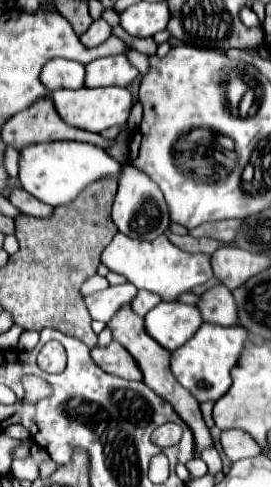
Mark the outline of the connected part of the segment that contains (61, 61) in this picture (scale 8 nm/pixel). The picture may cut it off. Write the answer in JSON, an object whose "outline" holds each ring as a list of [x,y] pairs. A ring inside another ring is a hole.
{"outline":[[[53,58],[43,66],[41,80],[49,90],[59,88],[81,88],[85,86],[85,66],[65,58]]]}

